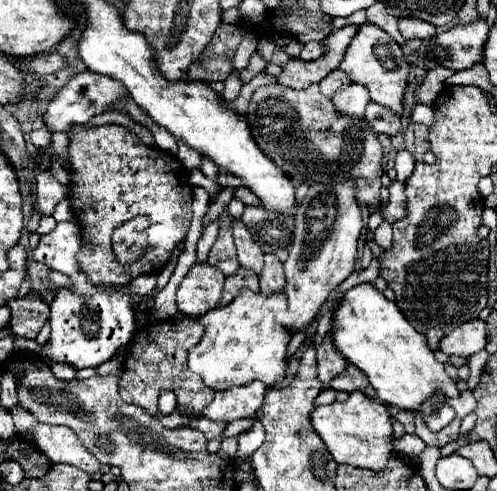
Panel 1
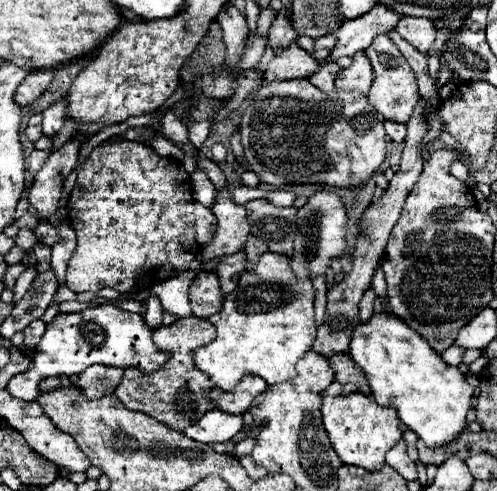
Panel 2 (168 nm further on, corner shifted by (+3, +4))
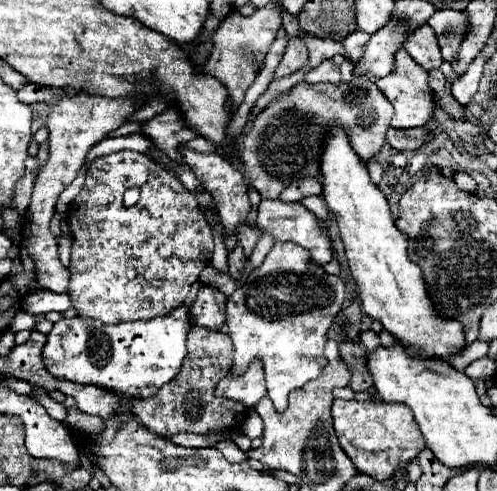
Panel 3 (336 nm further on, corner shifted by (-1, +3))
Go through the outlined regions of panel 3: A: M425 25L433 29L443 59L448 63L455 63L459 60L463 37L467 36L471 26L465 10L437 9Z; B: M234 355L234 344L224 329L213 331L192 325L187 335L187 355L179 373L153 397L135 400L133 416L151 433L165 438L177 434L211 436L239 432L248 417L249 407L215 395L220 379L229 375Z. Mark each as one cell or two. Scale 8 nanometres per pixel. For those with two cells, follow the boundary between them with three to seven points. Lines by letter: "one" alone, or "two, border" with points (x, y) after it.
A: one
B: one

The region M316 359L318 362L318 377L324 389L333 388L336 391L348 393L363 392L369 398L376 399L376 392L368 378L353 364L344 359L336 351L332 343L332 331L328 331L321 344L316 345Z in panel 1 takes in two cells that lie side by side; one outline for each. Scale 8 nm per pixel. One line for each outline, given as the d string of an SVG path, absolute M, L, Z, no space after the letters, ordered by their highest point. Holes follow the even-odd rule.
M328 331L321 344L316 345L316 359L318 362L318 377L324 389L330 388L331 379L341 374L346 367L346 359L336 351L332 343L332 331Z
M346 363L346 367L343 368L341 374L331 379L330 388L336 391L343 391L348 393L363 392L369 396L369 398L376 399L376 392L371 384L368 383L368 378L359 371L353 364Z

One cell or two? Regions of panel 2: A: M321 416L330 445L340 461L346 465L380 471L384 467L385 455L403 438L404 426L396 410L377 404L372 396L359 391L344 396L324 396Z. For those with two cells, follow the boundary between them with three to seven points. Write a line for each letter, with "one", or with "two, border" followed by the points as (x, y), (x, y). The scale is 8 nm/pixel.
A: one

